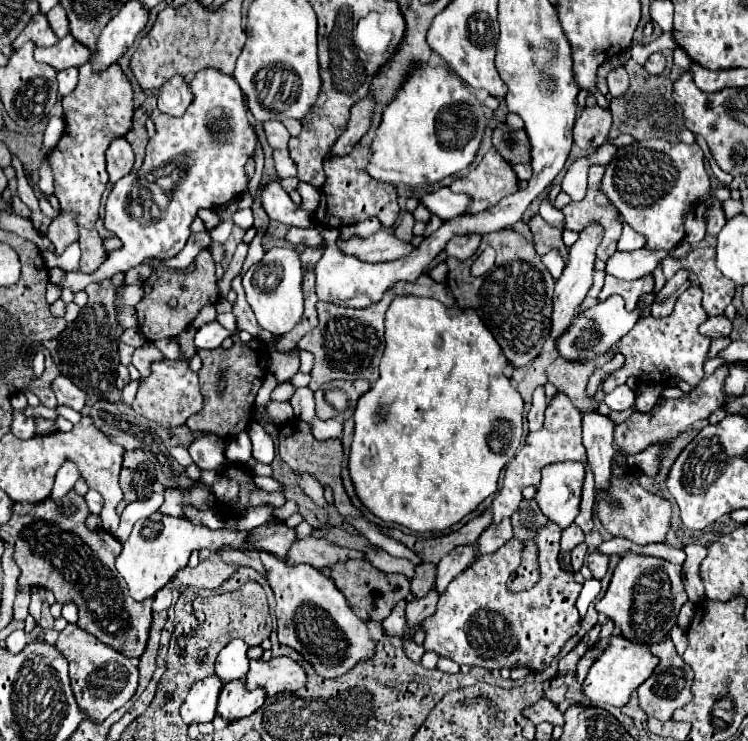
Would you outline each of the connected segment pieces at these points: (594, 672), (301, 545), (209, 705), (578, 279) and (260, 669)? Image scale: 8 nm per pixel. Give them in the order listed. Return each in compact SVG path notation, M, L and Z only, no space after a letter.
M613 635L609 641L609 647L605 653L595 661L595 665L589 669L589 675L583 681L583 707L601 707L603 703L609 703L613 707L627 705L631 693L651 675L651 671L657 665L657 657L649 653L647 645L635 645L627 641L621 635Z
M303 537L303 539L297 539L295 545L291 545L291 549L285 557L285 563L287 565L307 563L315 569L323 569L327 565L333 565L337 561L347 561L347 559L363 559L363 553L335 547L325 539Z
M211 675L199 683L195 683L181 705L181 719L191 725L191 723L207 723L213 721L215 717L215 707L217 707L217 697L219 689L223 687L221 679L217 675Z
M589 225L581 235L579 241L569 249L569 265L565 267L563 275L555 283L555 295L553 295L553 315L551 315L551 337L557 339L561 337L569 327L575 317L575 309L581 305L585 299L589 287L593 285L593 263L595 263L595 249L599 245L603 227L601 225Z
M273 657L271 661L251 661L247 677L245 677L245 687L257 689L261 687L267 697L277 695L281 691L297 691L305 685L305 671L303 667L289 659L289 657Z

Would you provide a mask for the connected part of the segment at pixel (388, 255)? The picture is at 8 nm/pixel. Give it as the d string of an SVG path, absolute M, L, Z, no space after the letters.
M381 229L373 233L367 239L361 239L359 235L351 235L347 241L337 239L337 247L341 253L351 253L353 257L359 257L367 263L381 263L381 261L393 261L397 257L403 257L411 253L411 243L399 241L393 233Z

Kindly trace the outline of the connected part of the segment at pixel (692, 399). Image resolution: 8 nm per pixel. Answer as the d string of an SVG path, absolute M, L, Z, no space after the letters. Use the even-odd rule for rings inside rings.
M729 363L719 367L711 377L703 379L697 385L697 389L693 389L691 393L687 393L679 399L661 399L655 405L655 409L651 409L647 413L633 413L629 419L615 425L615 447L617 447L617 451L621 451L623 455L635 455L635 453L647 449L649 445L653 445L655 441L657 443L671 441L679 433L689 429L695 421L707 419L713 411L721 409L721 405L727 401L727 395L723 393L723 383L725 383L727 371L729 371Z

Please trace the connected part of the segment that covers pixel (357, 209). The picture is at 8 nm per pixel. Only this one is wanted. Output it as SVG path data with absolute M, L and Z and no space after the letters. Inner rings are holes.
M367 133L363 137L363 141L357 143L349 155L331 157L323 163L327 181L319 189L321 201L319 201L319 207L315 209L317 223L321 223L325 227L337 227L337 229L345 227L345 225L355 225L355 223L371 219L371 217L377 217L383 223L383 227L391 227L395 223L395 219L399 215L395 187L375 181L365 171L365 165L369 159L369 139L371 137L373 137L373 133Z

